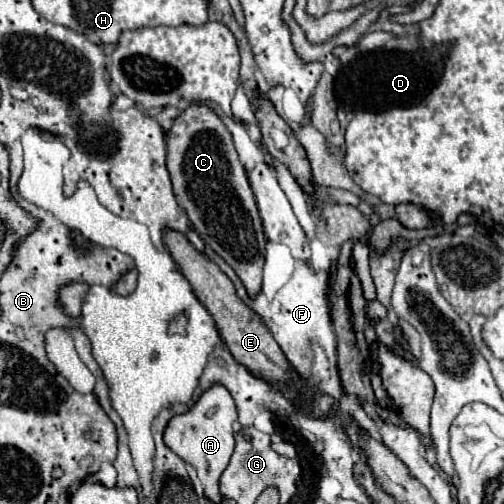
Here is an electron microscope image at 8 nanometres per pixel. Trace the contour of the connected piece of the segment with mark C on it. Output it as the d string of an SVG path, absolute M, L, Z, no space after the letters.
M189 105L173 123L167 139L167 169L173 181L173 191L177 197L179 207L187 213L193 229L199 233L199 237L209 245L219 257L225 259L227 265L233 267L233 271L243 281L247 293L251 299L257 297L261 291L261 271L265 261L265 243L267 237L263 233L263 219L259 215L255 193L249 191L249 181L245 175L245 169L239 161L239 155L233 147L233 139L229 129L223 125L223 121L205 105Z

